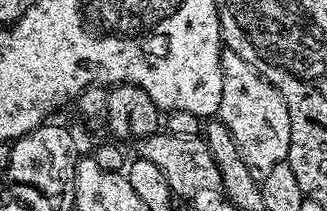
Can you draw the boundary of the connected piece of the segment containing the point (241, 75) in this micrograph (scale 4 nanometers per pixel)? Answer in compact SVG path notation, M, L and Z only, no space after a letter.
M230 49L220 55L222 64L222 100L219 121L234 136L242 160L257 175L263 176L274 164L285 161L290 148L290 112L286 100L242 56Z

